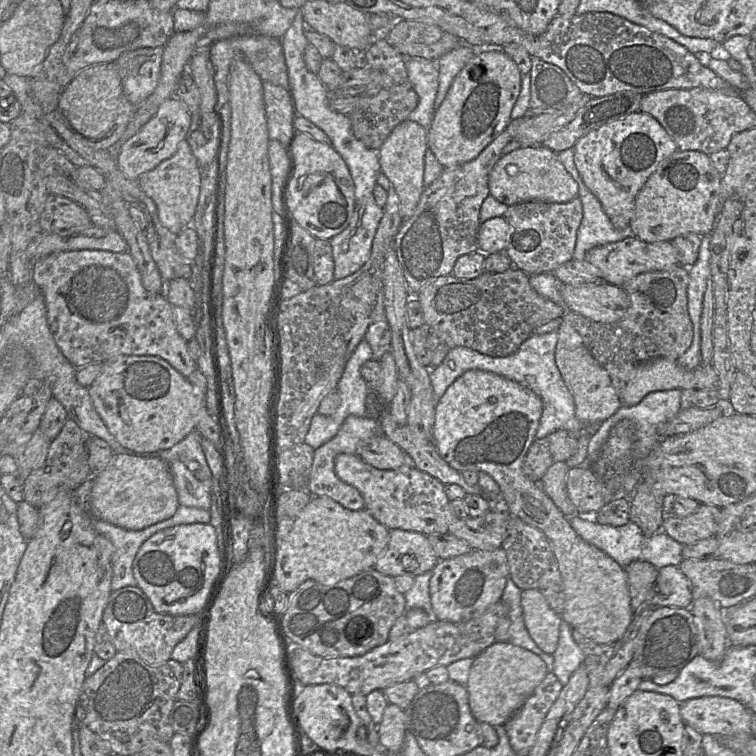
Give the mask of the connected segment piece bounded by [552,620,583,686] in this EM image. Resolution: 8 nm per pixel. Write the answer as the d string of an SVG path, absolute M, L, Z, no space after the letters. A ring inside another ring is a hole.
M561 621L557 647L552 653L553 673L565 686L575 670L583 664L583 653L572 637L572 628Z

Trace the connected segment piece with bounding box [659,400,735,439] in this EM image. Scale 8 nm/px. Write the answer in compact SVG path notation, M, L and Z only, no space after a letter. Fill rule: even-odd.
M720 400L710 408L691 406L680 410L677 415L667 421L659 429L659 437L668 437L677 434L686 434L700 429L723 415L735 413L730 401Z

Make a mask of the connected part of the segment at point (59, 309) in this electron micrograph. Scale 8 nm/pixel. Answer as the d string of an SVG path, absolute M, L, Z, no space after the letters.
M128 251L52 253L32 262L32 280L43 294L56 345L77 369L119 355L158 356L185 378L197 369L197 362L188 351L188 341L177 330L165 293L154 294L145 289Z

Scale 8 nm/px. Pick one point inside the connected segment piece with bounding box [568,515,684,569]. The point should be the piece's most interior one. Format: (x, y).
(624, 544)

